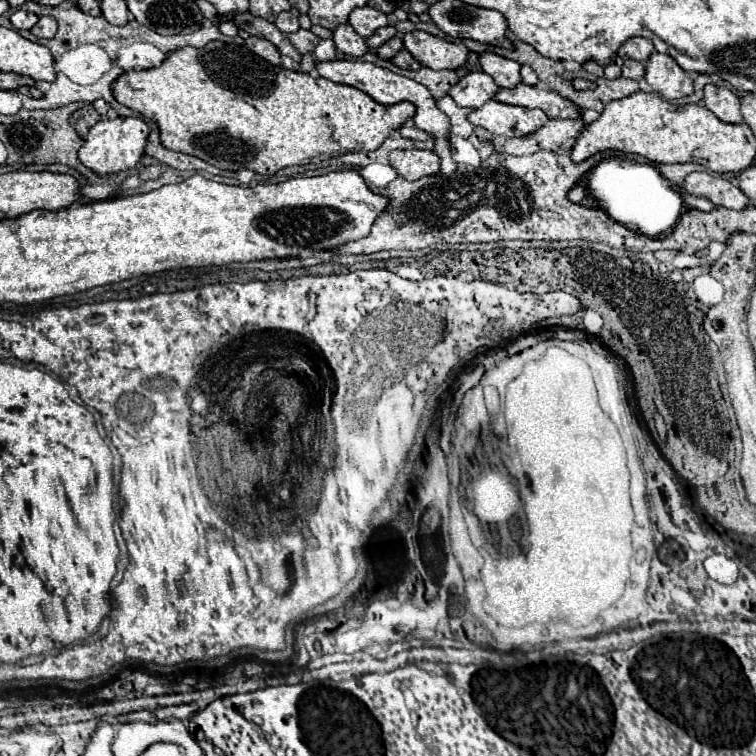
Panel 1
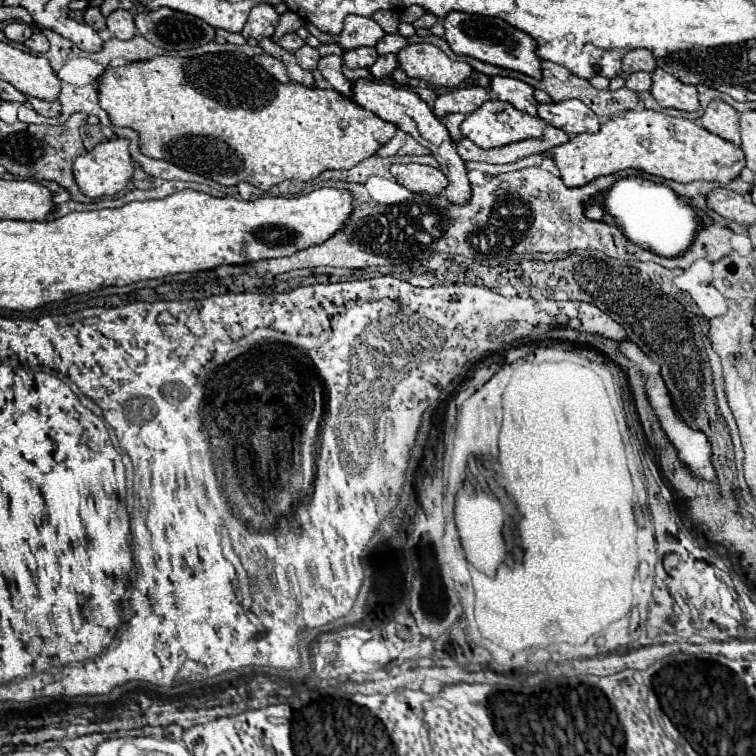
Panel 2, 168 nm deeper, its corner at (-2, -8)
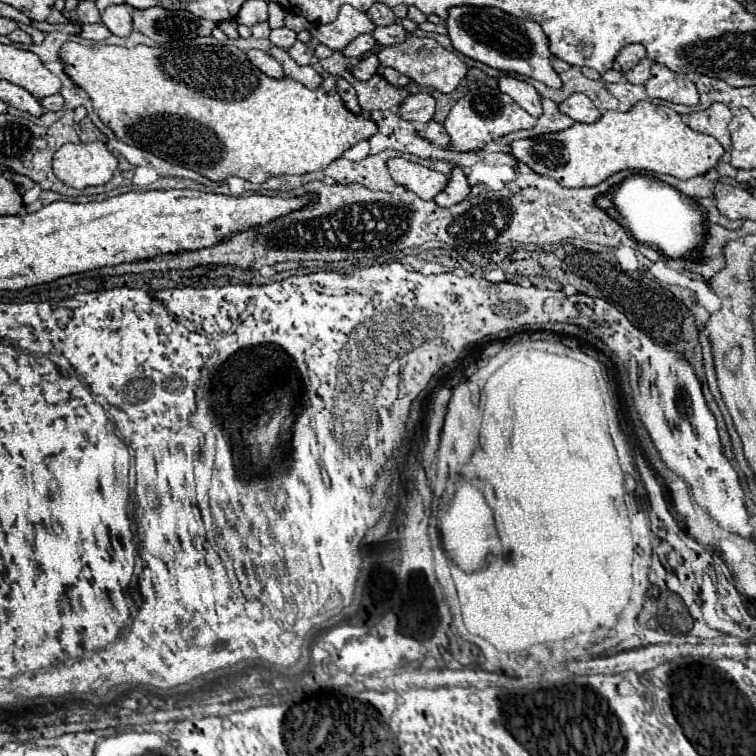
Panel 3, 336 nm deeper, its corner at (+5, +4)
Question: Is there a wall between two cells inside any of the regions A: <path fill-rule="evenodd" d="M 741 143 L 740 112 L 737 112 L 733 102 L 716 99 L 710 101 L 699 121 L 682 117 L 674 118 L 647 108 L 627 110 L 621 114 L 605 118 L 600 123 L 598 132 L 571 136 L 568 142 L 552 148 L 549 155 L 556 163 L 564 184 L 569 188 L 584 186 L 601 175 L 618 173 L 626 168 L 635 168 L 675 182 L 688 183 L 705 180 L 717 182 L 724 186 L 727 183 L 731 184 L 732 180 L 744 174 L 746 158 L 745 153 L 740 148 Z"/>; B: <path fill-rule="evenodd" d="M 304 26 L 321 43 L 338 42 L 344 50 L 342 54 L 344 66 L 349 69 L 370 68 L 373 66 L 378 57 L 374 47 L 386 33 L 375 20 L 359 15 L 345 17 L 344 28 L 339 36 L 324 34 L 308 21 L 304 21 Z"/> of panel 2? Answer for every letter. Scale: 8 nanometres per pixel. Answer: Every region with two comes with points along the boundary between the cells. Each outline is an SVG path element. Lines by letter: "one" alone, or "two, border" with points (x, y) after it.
A: two, border (699, 121), (710, 131), (739, 146)
B: two, border (373, 47), (362, 45), (344, 51)

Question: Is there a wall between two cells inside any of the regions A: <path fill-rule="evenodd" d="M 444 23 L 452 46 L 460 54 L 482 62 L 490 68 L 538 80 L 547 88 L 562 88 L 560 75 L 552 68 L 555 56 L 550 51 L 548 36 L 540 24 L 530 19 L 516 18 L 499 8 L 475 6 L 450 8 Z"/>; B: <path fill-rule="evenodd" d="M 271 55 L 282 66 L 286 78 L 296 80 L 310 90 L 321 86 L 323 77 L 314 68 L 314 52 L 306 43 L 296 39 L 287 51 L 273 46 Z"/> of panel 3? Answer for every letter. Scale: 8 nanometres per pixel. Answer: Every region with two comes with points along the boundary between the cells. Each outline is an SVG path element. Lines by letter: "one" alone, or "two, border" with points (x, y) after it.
A: one
B: two, border (287, 51), (298, 64), (313, 64)

